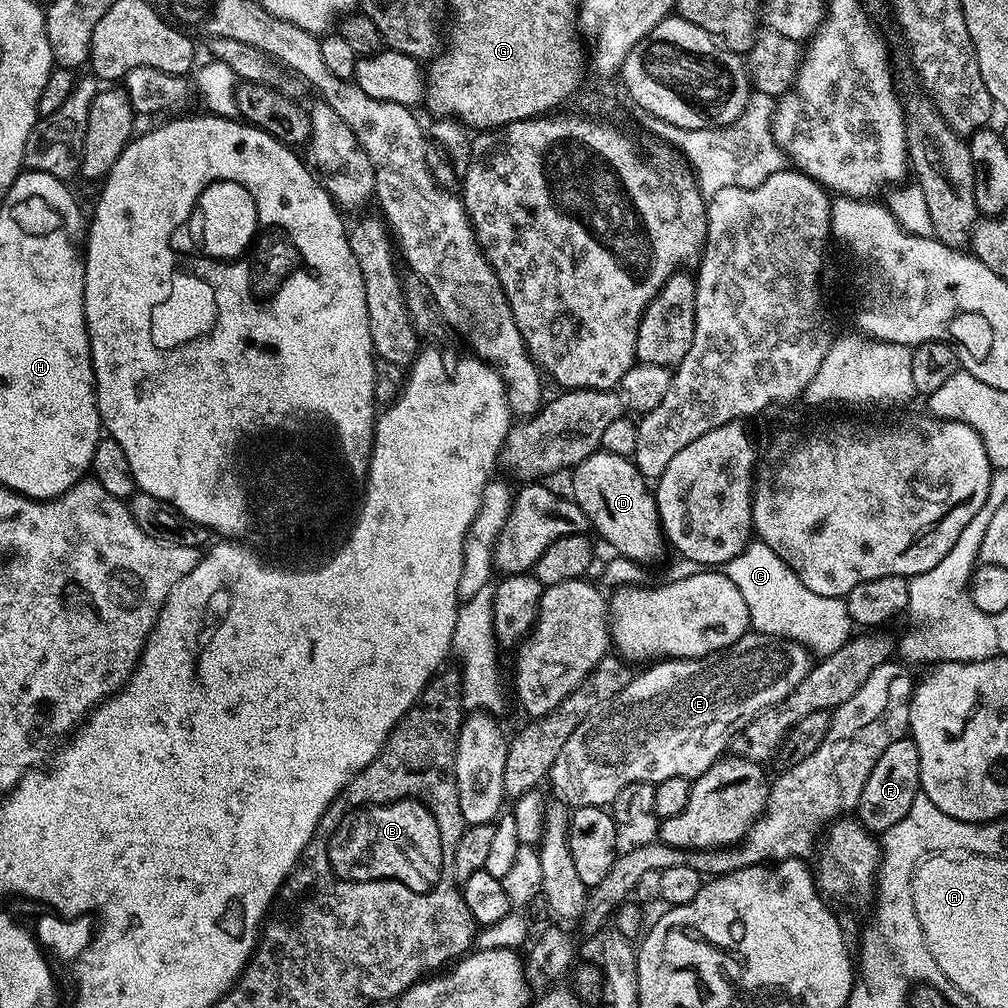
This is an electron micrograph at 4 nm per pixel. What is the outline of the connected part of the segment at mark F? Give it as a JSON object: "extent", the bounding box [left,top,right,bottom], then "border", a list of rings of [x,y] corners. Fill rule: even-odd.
{"extent":[854,738,921,834],"border":[[[911,738],[890,742],[890,746],[882,750],[882,758],[874,762],[874,770],[870,770],[866,786],[862,786],[860,801],[854,809],[855,819],[859,820],[866,831],[873,834],[890,830],[890,826],[902,822],[906,810],[910,810],[914,798],[921,791],[918,746]]]}

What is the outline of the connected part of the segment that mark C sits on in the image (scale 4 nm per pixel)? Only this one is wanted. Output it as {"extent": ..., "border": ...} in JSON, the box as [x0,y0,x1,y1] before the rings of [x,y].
{"extent":[724,540,854,658],"border":[[[759,540],[749,543],[747,548],[726,563],[724,571],[734,582],[734,586],[741,591],[742,598],[746,601],[747,612],[750,614],[750,626],[755,631],[780,639],[793,640],[822,658],[840,649],[845,641],[851,639],[854,625],[849,618],[843,597],[815,594],[780,556],[774,554]]]}

